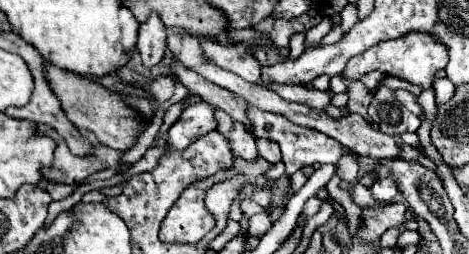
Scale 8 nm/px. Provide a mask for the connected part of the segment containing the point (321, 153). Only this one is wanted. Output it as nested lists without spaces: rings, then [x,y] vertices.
[[[254,106],[248,108],[248,118],[252,120],[254,124],[254,136],[256,138],[270,138],[274,142],[280,144],[280,150],[282,150],[282,156],[284,156],[284,164],[286,164],[286,176],[290,178],[296,170],[304,168],[304,166],[310,166],[314,162],[320,162],[320,164],[336,164],[342,154],[348,154],[346,148],[342,148],[342,144],[318,130],[310,130],[310,128],[302,128],[302,126],[296,126],[292,124],[290,120],[278,116],[278,114],[270,114],[270,112],[262,112]]]

